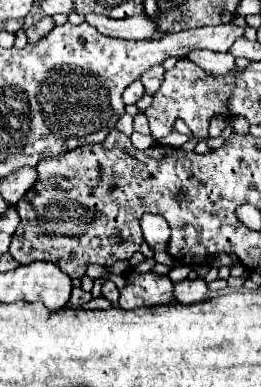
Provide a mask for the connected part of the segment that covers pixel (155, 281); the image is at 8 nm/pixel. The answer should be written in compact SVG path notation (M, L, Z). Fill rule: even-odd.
M130 273L128 285L120 289L120 307L122 309L138 309L142 305L154 307L170 303L174 291L174 283L166 275L148 273Z

